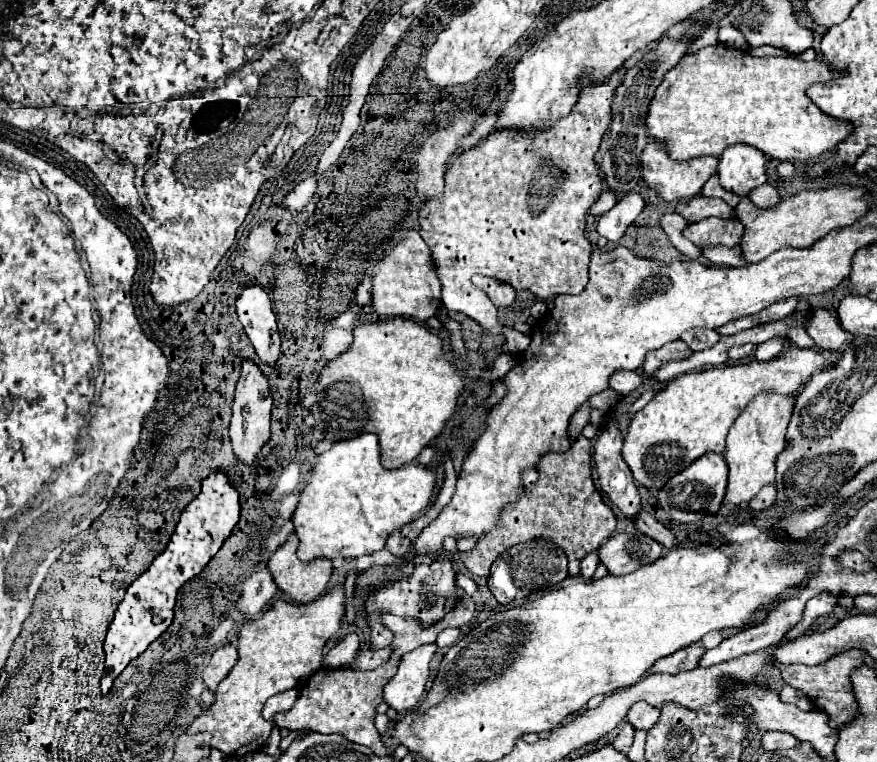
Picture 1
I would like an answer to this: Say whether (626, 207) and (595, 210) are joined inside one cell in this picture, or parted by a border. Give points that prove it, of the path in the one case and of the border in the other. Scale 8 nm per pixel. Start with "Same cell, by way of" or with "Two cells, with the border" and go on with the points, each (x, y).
Two cells, with the border (600, 217), (604, 213), (608, 213), (616, 205), (619, 197)

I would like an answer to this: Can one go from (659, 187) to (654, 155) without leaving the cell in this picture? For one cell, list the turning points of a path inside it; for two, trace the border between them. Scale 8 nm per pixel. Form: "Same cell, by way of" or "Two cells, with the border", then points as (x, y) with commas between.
Same cell, by way of (662, 189), (666, 164)

